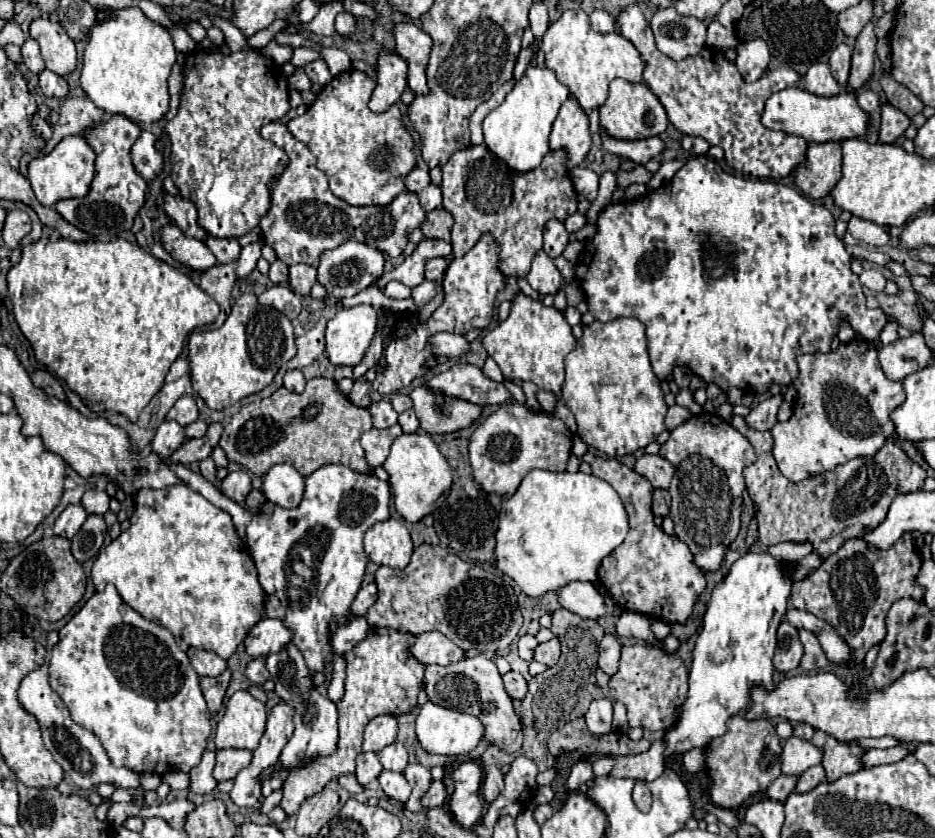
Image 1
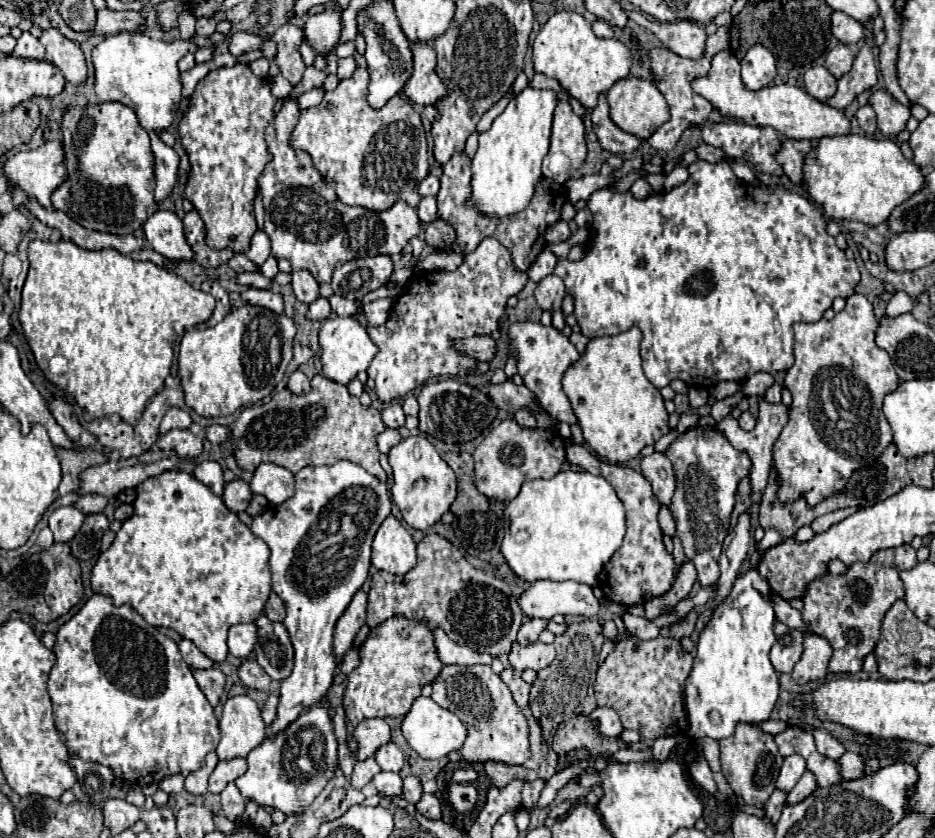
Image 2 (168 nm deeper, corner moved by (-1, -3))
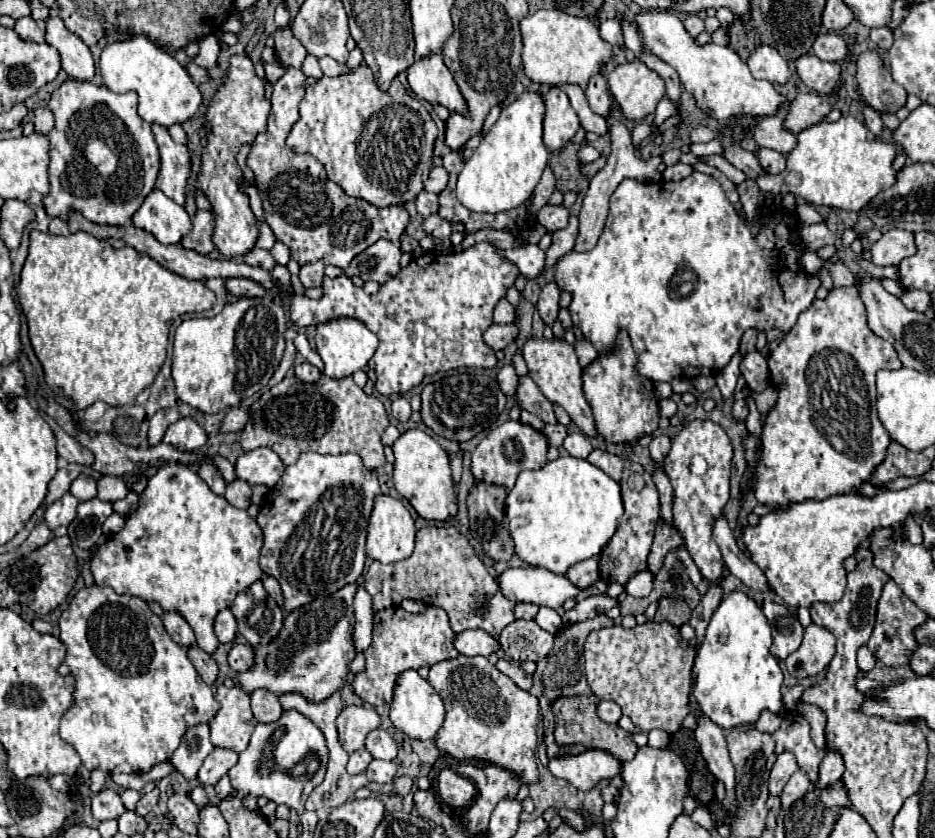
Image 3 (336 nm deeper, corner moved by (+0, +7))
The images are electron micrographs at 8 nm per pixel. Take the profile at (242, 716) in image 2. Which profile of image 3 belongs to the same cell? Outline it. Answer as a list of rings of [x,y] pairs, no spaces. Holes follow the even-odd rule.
[[[219,686],[215,698],[221,708],[209,724],[213,746],[243,752],[257,724],[251,712],[251,696],[239,686]]]

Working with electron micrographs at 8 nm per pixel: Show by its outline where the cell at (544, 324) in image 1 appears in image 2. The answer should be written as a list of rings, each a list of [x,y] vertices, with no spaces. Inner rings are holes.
[[[518,322],[510,326],[508,334],[510,334],[510,350],[514,350],[518,356],[518,374],[522,376],[524,384],[536,394],[542,408],[560,422],[576,424],[570,400],[562,390],[562,376],[580,358],[578,350],[554,326],[546,328],[536,322]]]

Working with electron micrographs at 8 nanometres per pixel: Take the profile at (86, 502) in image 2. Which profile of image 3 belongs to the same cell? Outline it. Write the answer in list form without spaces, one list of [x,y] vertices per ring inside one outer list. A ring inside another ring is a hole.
[[[85,476],[83,478],[77,478],[73,484],[71,484],[71,490],[69,490],[75,498],[79,498],[81,502],[83,500],[91,500],[97,496],[97,482],[91,478],[91,476]]]

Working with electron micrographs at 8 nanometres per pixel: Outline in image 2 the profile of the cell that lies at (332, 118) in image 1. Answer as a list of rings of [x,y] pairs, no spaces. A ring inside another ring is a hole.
[[[356,68],[356,72],[350,78],[342,80],[336,90],[324,92],[324,100],[318,106],[302,110],[300,120],[292,132],[290,146],[310,154],[318,172],[348,206],[362,206],[374,212],[382,212],[394,206],[396,200],[404,200],[416,208],[420,202],[418,184],[428,174],[428,140],[420,114],[398,94],[390,98],[384,108],[370,108],[366,100],[368,82],[368,70]]]

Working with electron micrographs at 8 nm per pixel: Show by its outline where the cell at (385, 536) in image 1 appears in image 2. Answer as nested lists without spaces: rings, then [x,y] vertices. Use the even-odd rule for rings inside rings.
[[[388,516],[372,542],[372,566],[390,574],[406,574],[416,566],[416,542],[396,516]]]

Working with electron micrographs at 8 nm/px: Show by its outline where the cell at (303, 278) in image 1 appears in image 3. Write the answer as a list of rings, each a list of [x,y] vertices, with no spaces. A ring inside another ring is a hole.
[[[311,262],[301,266],[299,270],[299,280],[305,288],[313,288],[313,286],[321,286],[323,282],[323,262]]]

